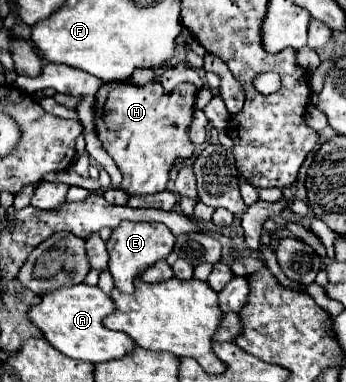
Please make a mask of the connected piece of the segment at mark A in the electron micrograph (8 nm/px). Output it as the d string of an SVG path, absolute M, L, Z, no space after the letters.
M85 283L73 287L61 287L41 295L41 303L31 307L29 319L43 331L43 337L71 359L81 359L89 363L105 363L121 359L137 347L137 343L119 333L103 327L103 319L113 313L113 299L99 287L89 287Z

